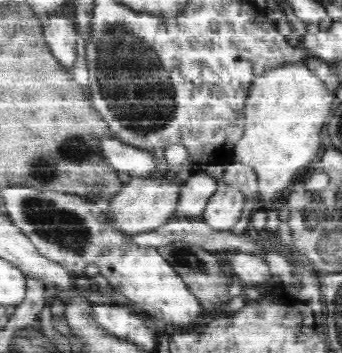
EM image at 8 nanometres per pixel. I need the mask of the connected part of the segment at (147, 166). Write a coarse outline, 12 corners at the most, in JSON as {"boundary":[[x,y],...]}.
{"boundary":[[114,137],[99,141],[101,158],[119,174],[149,178],[158,169],[147,150]]}

